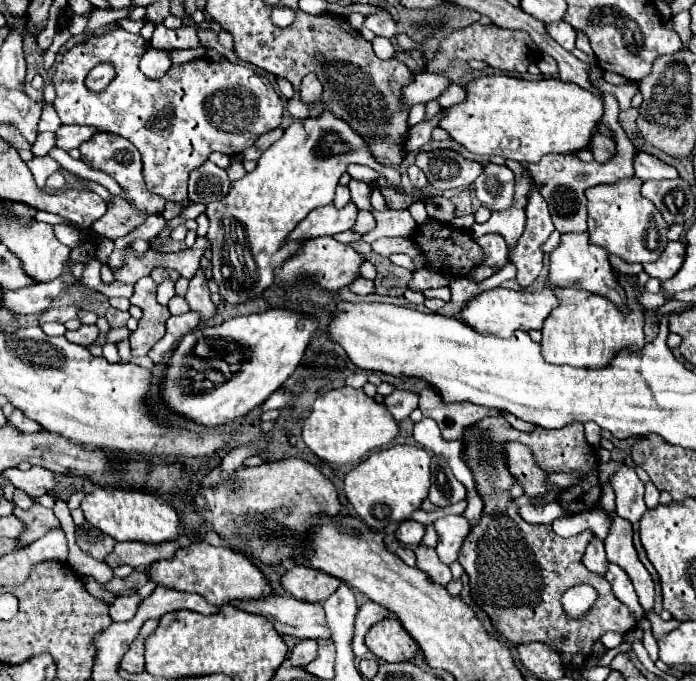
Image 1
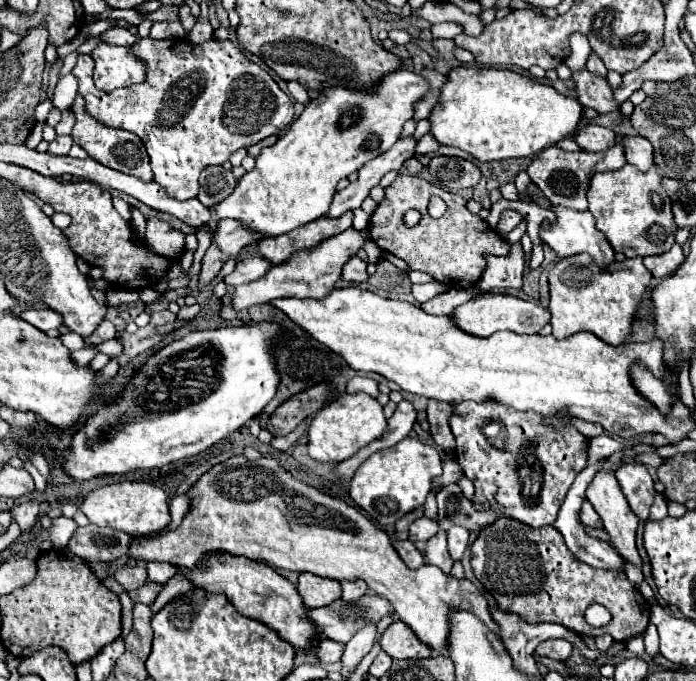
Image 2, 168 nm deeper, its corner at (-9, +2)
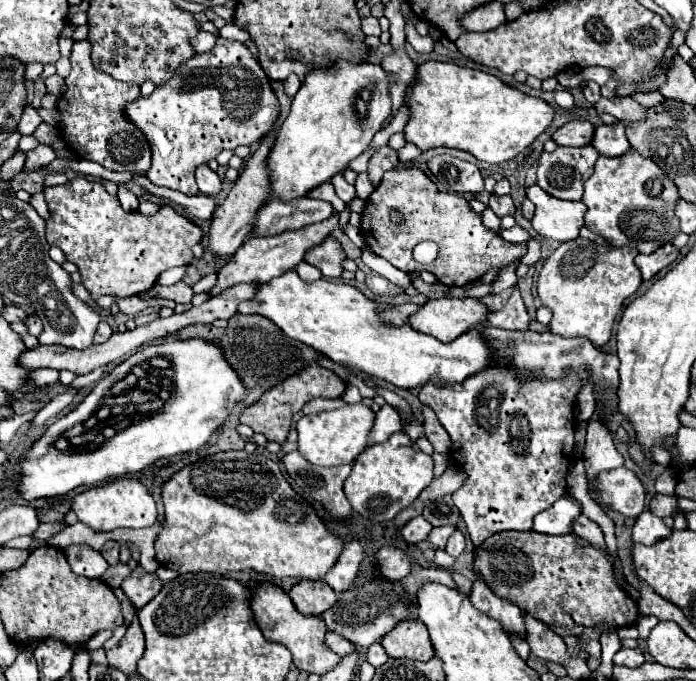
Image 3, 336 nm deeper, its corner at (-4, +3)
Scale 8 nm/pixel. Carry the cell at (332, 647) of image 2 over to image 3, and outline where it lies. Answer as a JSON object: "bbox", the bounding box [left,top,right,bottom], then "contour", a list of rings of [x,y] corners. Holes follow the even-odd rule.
{"bbox":[325,632,355,656],"contour":[[[327,632],[327,636],[325,636],[325,644],[327,644],[337,656],[347,656],[349,652],[355,650],[355,644],[351,644],[349,640],[345,640],[345,638],[341,638],[341,636],[333,634],[333,632]]]}

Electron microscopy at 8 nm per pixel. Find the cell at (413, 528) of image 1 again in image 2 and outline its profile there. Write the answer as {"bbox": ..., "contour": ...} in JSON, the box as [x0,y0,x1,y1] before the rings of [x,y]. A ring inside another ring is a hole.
{"bbox":[410,517,438,541],"contour":[[[420,517],[410,525],[410,541],[428,541],[432,535],[436,535],[438,531],[438,523],[434,519],[428,517]]]}

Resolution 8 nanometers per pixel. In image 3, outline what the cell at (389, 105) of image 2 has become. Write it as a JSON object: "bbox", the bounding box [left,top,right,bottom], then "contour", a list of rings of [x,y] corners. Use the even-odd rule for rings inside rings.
{"bbox":[265,62,391,202],"contour":[[[369,62],[337,64],[329,72],[309,72],[265,160],[269,168],[269,196],[283,202],[305,198],[313,188],[343,172],[353,158],[365,152],[391,116],[391,82],[389,72]]]}

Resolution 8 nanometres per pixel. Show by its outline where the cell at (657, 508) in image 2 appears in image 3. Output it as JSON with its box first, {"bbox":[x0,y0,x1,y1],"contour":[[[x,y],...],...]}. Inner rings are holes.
{"bbox":[633,510,669,544],"contour":[[[645,510],[633,526],[633,540],[641,544],[653,544],[665,536],[669,536],[669,528],[651,510]]]}

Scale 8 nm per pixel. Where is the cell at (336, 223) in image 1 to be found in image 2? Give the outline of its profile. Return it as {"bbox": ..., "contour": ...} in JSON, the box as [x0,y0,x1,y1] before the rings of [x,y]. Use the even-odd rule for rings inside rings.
{"bbox":[258,211,352,265],"contour":[[[346,211],[338,219],[318,219],[312,221],[310,225],[302,225],[282,237],[266,237],[266,241],[258,243],[258,253],[266,257],[272,265],[282,265],[286,263],[294,253],[304,251],[304,249],[314,249],[322,241],[346,231],[352,227],[352,211]]]}

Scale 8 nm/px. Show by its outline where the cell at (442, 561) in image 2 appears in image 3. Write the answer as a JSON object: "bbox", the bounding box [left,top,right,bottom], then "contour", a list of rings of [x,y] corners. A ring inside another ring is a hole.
{"bbox":[429,526,455,550],"contour":[[[439,526],[439,528],[433,528],[431,534],[429,534],[429,542],[435,550],[443,550],[445,548],[445,542],[449,538],[449,534],[455,530],[455,526]]]}

